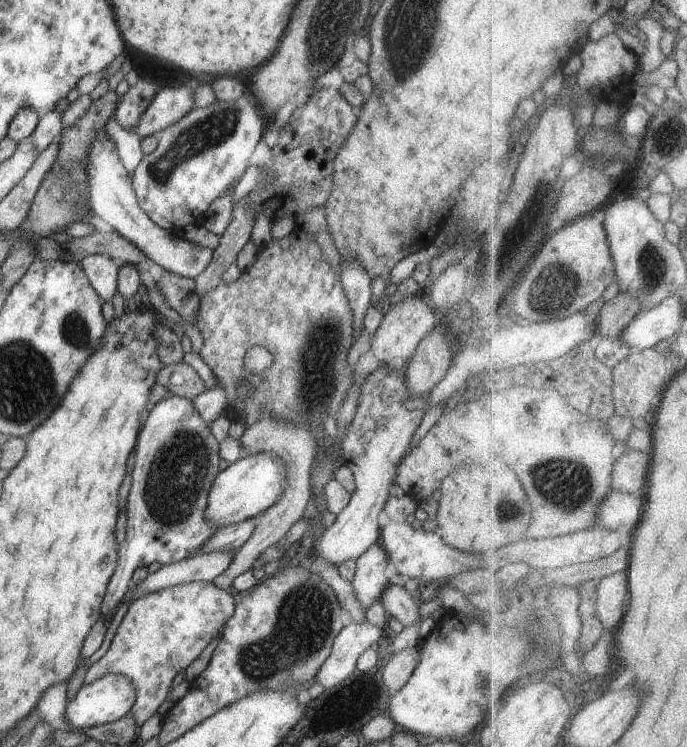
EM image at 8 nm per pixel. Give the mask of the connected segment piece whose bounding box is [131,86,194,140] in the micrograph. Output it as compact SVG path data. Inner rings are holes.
M185 86L160 88L131 132L136 133L140 140L156 133L160 134L192 110L193 90L194 87Z

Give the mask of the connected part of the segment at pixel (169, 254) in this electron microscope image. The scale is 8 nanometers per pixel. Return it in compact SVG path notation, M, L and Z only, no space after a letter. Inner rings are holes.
M98 131L85 156L85 172L89 186L89 204L114 231L133 242L151 262L181 277L195 279L212 262L213 250L164 231L140 208L133 189L132 177L124 167L116 142L106 131Z

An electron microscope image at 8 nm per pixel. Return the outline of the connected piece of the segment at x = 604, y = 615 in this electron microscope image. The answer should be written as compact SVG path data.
M627 570L604 577L598 589L598 610L606 630L617 631L633 604Z

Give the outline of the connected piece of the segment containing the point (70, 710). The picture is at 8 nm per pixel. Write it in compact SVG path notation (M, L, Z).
M110 673L82 686L76 696L67 701L65 719L80 731L86 727L108 724L130 713L136 697L133 682L127 676Z

